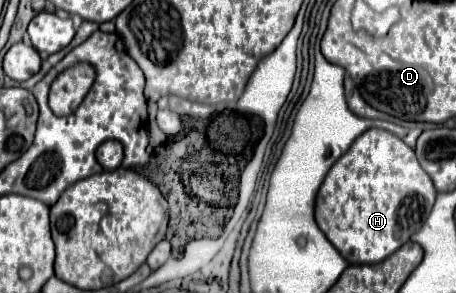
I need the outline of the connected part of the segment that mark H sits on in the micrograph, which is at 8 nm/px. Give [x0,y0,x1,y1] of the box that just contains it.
[314,128,436,264]

